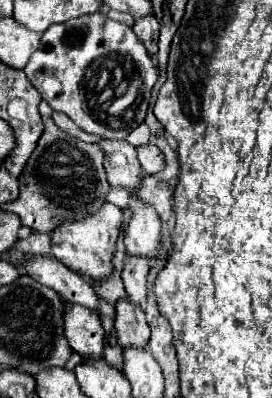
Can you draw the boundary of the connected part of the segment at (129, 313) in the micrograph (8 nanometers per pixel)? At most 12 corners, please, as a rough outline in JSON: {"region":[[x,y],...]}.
{"region":[[121,297],[115,331],[121,347],[145,347],[149,325],[139,305]]}

